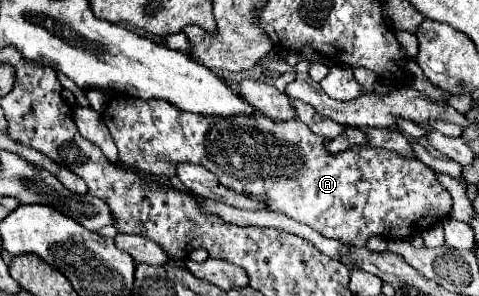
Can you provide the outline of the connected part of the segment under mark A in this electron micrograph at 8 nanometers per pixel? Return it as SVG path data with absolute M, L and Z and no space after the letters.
M129 96L113 98L103 110L103 118L119 148L119 160L125 166L151 174L153 178L167 180L176 175L175 168L179 162L203 164L225 188L255 198L271 212L285 214L311 226L321 236L339 240L347 246L361 248L371 236L381 236L385 240L417 236L451 212L451 194L437 182L433 170L421 160L407 160L383 148L359 148L331 154L325 148L329 138L315 136L297 118L273 120L263 114L229 118L199 116L195 112L183 112L165 100L137 100Z

